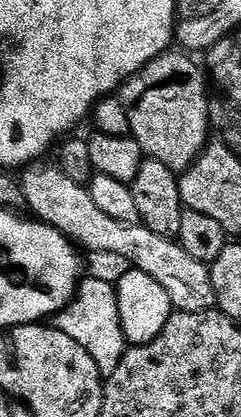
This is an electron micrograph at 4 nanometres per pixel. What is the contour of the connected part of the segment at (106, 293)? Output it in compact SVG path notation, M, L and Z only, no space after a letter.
M93 278L83 279L78 285L74 299L61 313L60 319L62 331L67 332L76 343L84 345L88 354L92 354L98 371L103 377L109 378L116 370L116 366L120 366L122 357L128 351L120 326L118 293L115 285Z

